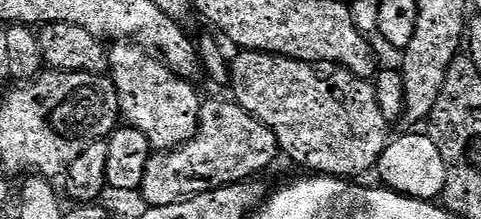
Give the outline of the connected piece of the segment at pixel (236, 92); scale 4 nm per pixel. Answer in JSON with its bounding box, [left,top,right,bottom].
[229,50,390,178]

